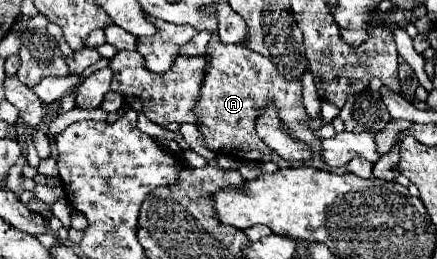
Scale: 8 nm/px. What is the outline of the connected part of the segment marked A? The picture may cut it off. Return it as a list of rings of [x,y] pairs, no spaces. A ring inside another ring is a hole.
[[[213,37],[209,41],[207,53],[211,65],[205,75],[205,85],[201,87],[201,101],[197,105],[197,119],[201,119],[201,135],[205,139],[205,147],[215,153],[227,153],[237,157],[239,161],[273,161],[279,167],[291,167],[289,161],[277,157],[273,149],[269,149],[255,133],[255,117],[265,107],[269,97],[275,97],[277,107],[281,109],[281,119],[289,125],[289,131],[309,143],[311,149],[321,149],[321,137],[309,127],[309,115],[303,105],[301,81],[285,79],[277,73],[277,67],[251,49],[237,51],[237,47],[225,47]]]

